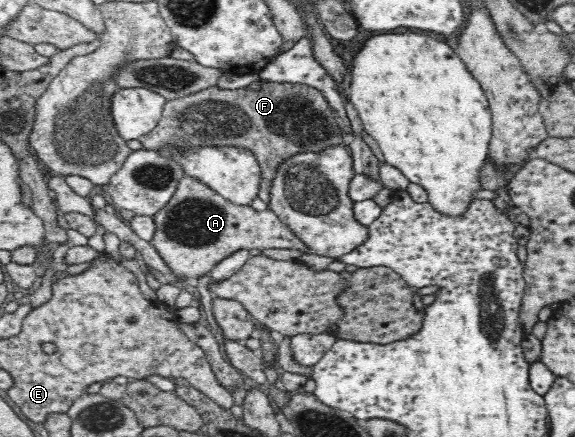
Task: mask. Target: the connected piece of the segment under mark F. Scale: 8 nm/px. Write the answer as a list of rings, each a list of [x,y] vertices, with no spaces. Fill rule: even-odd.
[[[253,77],[243,88],[221,89],[217,85],[200,90],[195,94],[177,97],[166,101],[157,126],[143,136],[140,141],[145,149],[157,150],[168,143],[177,149],[191,149],[205,146],[233,146],[247,148],[257,157],[262,170],[261,188],[258,196],[267,204],[270,201],[270,190],[277,169],[282,162],[297,153],[320,153],[333,146],[345,146],[345,130],[335,111],[317,88],[308,84],[291,84],[290,82],[269,82]]]

